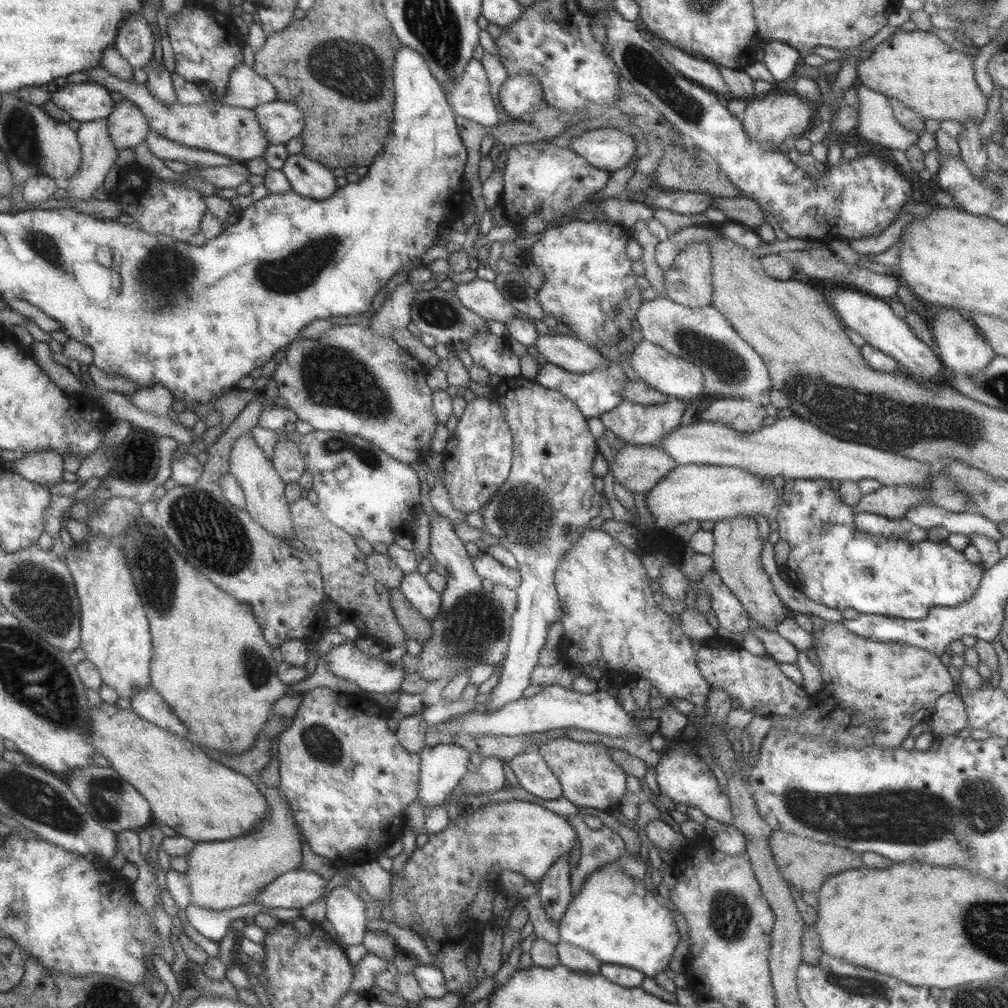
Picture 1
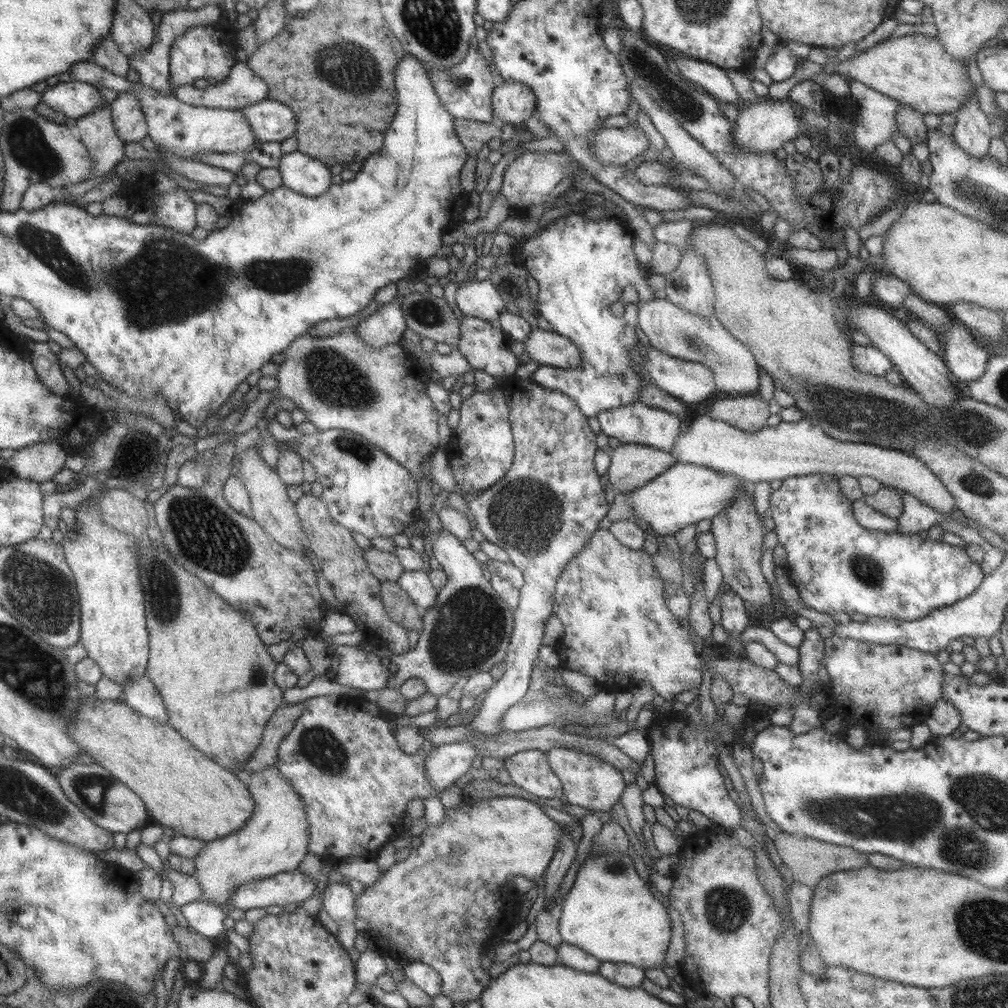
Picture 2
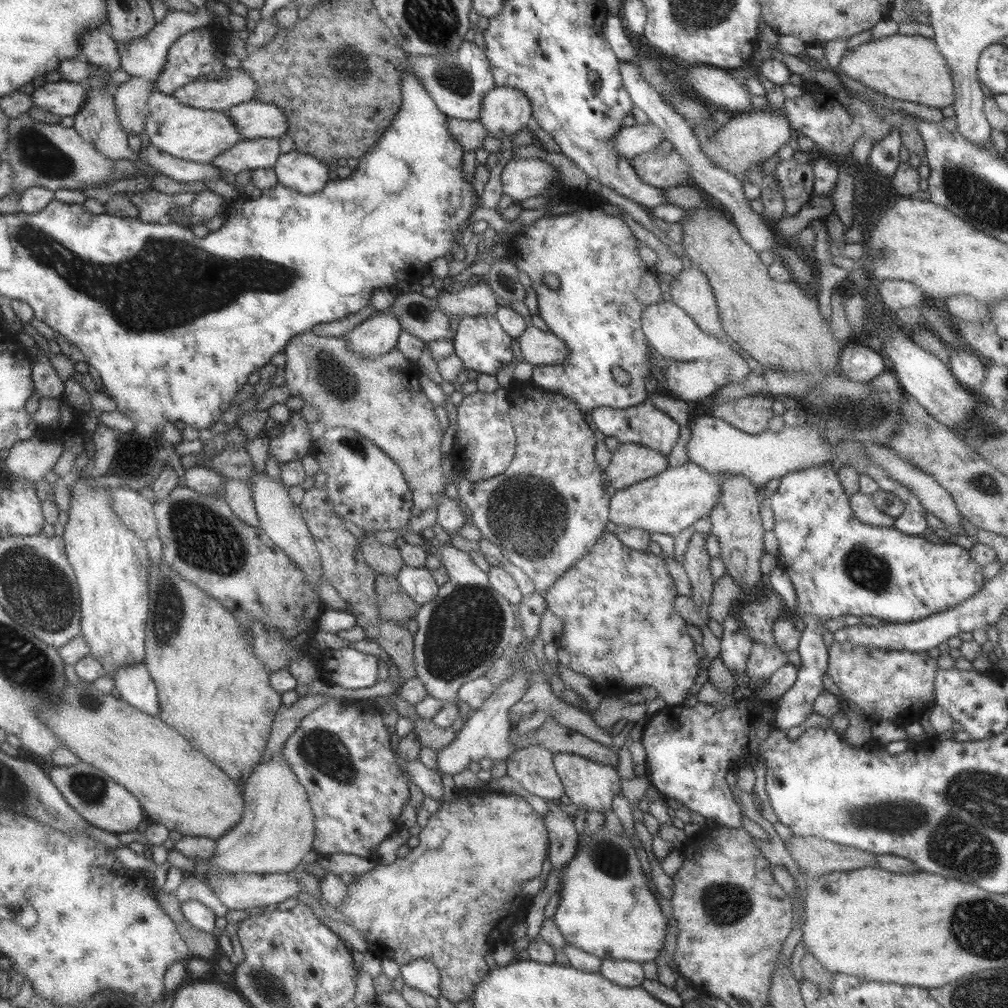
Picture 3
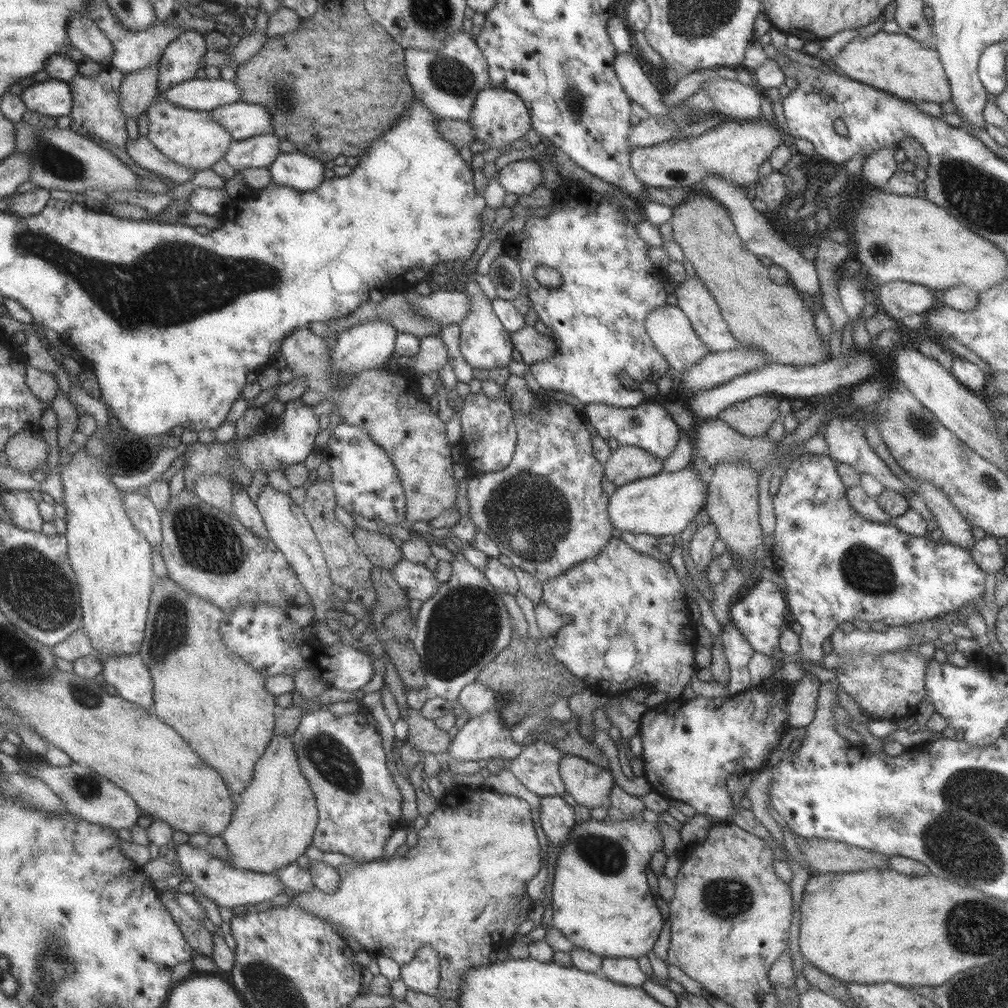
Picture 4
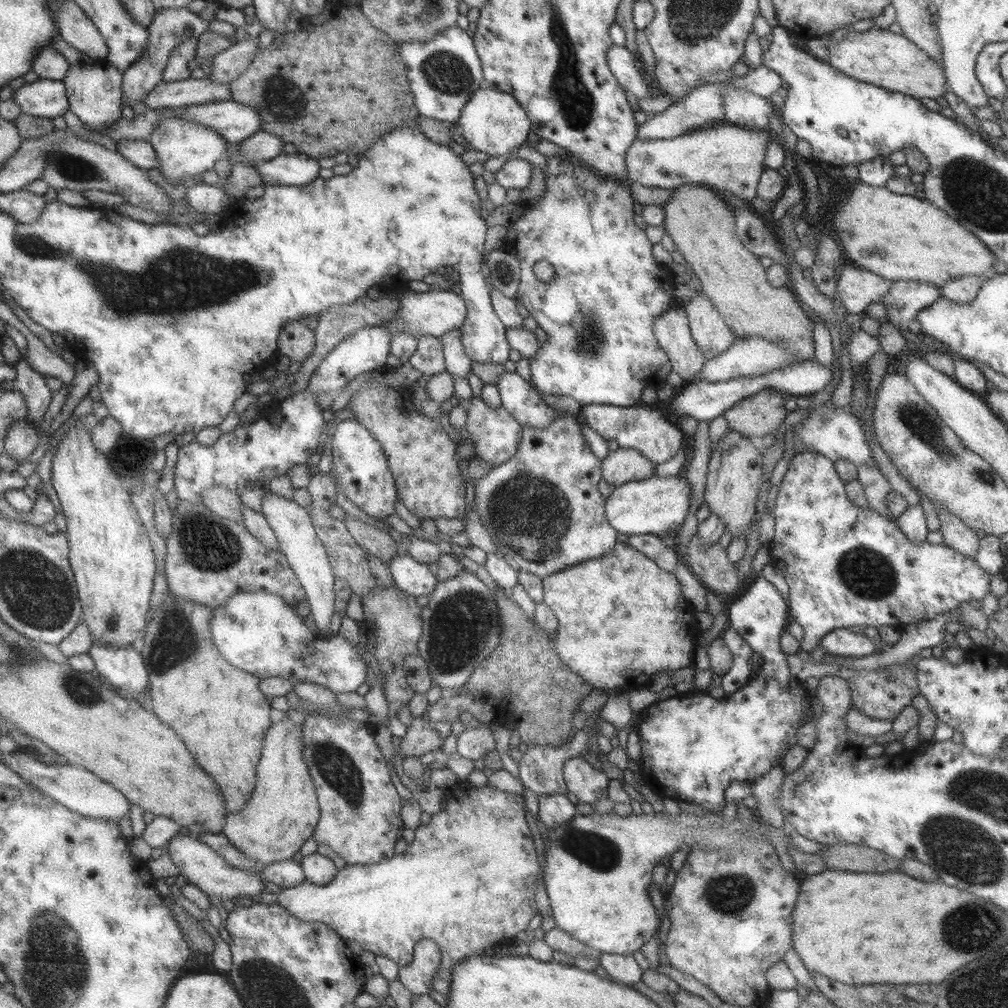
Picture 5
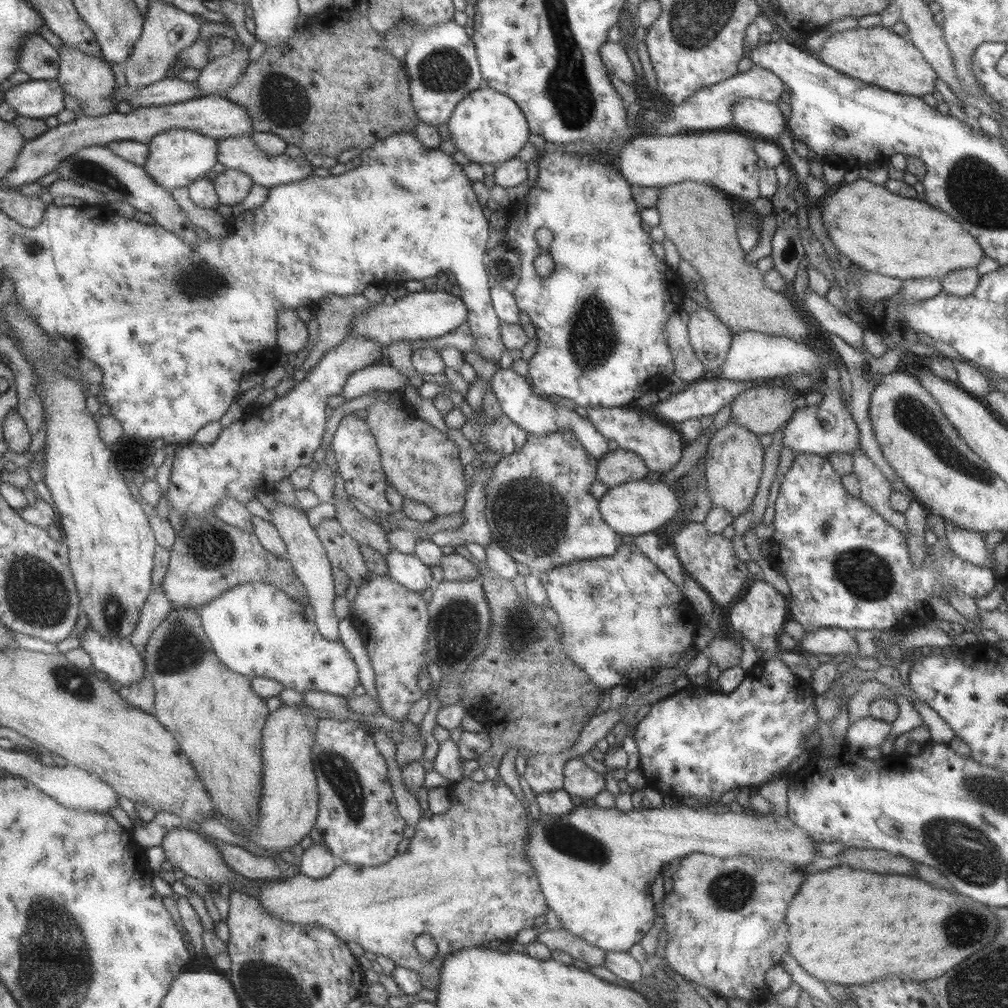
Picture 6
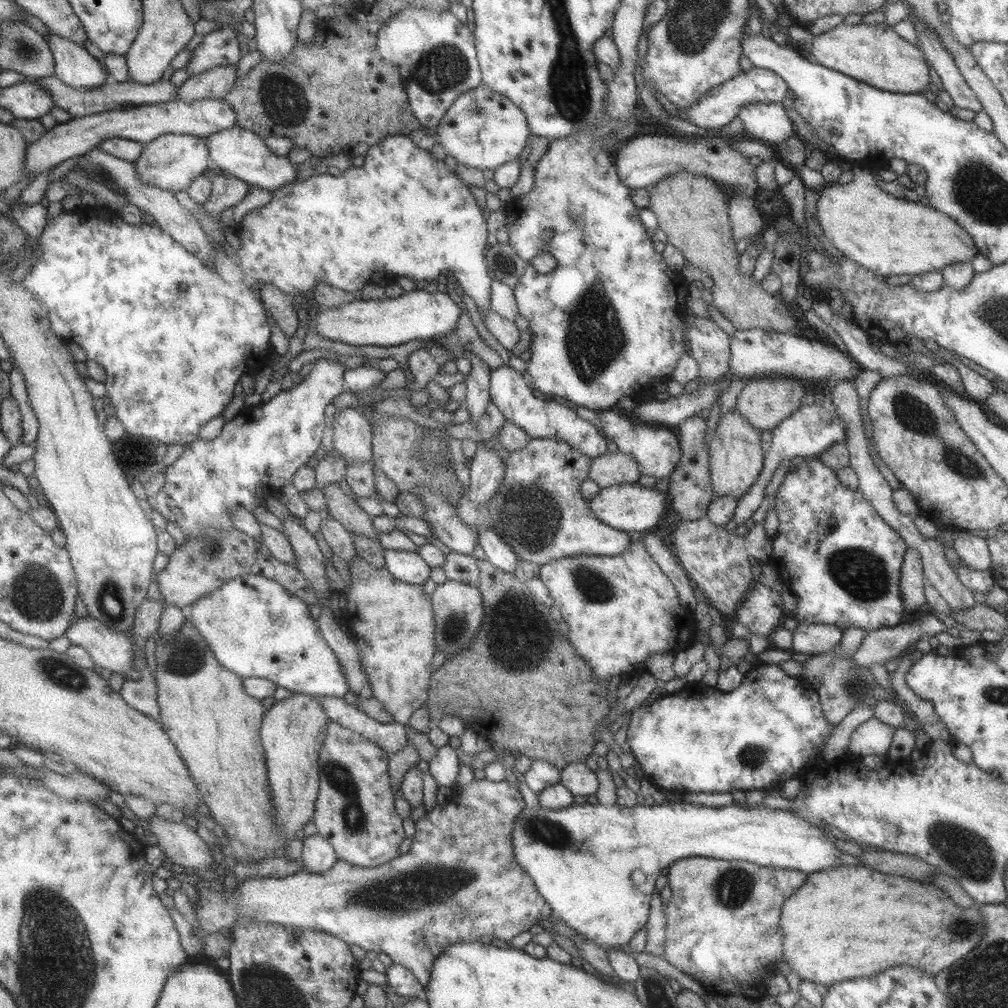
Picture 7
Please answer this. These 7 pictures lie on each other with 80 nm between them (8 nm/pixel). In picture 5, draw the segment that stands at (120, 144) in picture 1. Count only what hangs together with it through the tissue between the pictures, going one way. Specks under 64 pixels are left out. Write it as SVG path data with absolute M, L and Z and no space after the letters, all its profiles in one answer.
M158 8L151 22L146 26L146 45L140 59L122 70L122 94L127 96L128 100L143 102L145 95L161 82L163 69L170 52L188 38L198 37L199 34L205 32L208 24L209 22L205 22L199 17L198 10L195 9Z

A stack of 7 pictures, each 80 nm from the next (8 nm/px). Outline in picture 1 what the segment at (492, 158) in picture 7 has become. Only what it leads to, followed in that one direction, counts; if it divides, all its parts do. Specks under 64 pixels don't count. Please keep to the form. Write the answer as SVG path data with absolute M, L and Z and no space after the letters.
M530 74L507 76L497 92L501 108L514 121L547 106L539 81Z

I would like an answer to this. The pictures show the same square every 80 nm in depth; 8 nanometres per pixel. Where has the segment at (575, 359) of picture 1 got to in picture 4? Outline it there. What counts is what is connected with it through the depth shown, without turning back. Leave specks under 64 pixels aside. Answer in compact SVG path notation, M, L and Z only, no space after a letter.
M523 325L510 333L511 344L521 355L525 364L533 364L551 356L556 351L553 339L540 334L533 326Z

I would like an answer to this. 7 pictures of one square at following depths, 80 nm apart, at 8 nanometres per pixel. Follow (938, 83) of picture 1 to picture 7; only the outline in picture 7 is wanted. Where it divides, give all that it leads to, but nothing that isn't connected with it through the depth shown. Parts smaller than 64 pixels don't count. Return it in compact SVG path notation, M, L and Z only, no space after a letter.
M841 22L813 36L808 52L811 62L887 92L919 93L927 88L927 83L930 82L923 51L901 39L893 31L892 26L884 22L877 24Z

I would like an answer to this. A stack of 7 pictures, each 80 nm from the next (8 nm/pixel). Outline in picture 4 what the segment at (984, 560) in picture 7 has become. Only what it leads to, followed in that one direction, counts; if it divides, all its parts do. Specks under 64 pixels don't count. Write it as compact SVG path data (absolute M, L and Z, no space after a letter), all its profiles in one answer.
M915 482L919 486L919 493L927 510L934 516L937 527L942 532L942 536L947 542L961 547L963 550L969 550L975 544L971 527L965 522L965 519L957 512L957 509L950 504L940 490L928 482Z

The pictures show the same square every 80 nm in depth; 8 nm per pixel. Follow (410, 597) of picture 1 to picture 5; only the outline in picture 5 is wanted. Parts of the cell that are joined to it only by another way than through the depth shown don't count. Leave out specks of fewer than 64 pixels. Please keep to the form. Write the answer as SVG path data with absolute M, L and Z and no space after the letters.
M398 553L388 562L391 579L401 592L415 596L429 596L439 583L427 565L417 562L407 553Z

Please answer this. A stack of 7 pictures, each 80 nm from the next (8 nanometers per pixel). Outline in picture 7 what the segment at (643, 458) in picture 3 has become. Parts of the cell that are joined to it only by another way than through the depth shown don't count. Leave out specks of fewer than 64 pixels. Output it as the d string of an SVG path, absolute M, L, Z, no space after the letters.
M605 452L590 460L586 478L604 489L614 484L637 482L640 472L637 461L627 454Z

